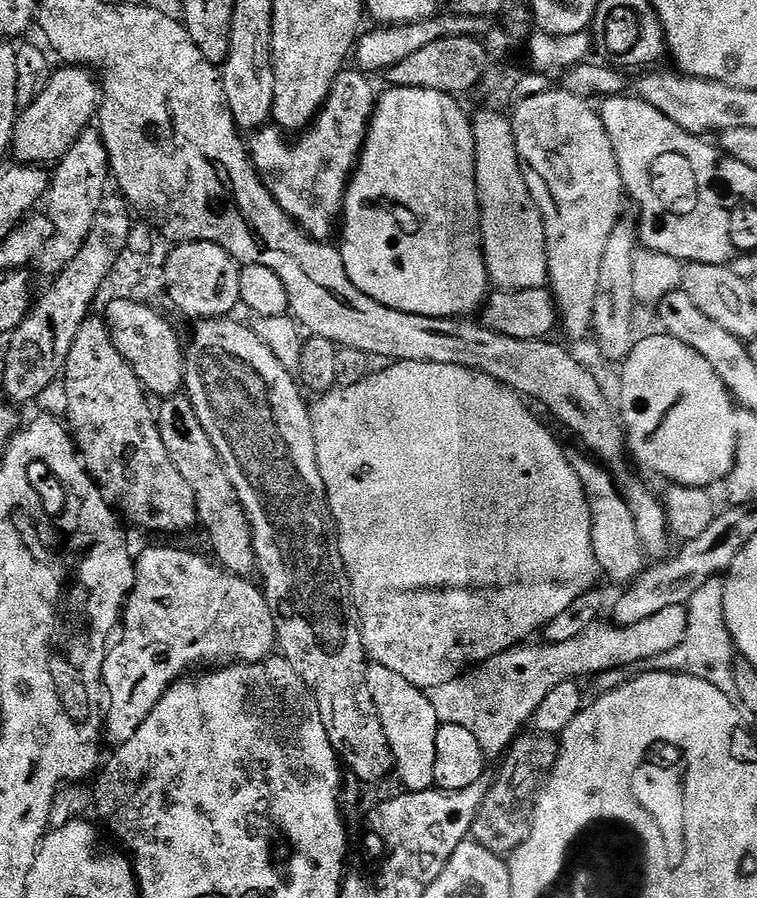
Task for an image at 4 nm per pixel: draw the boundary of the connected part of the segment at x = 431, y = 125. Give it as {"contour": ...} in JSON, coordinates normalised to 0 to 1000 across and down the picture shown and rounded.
{"contour":[[[514,97],[514,102],[503,101],[497,112],[495,129],[499,131],[495,147],[491,147],[490,161],[481,165],[485,175],[481,177],[480,192],[474,199],[470,200],[470,206],[465,209],[462,220],[457,220],[460,226],[460,258],[454,258],[454,290],[460,290],[461,303],[465,307],[470,307],[470,316],[476,316],[476,321],[482,321],[485,325],[491,325],[491,330],[497,330],[497,334],[507,334],[507,340],[513,343],[524,345],[527,343],[539,343],[539,347],[608,347],[613,342],[622,343],[622,339],[629,340],[633,334],[641,331],[647,325],[647,311],[645,300],[641,298],[641,291],[635,277],[631,275],[630,268],[624,268],[626,265],[626,246],[631,241],[631,217],[629,206],[629,156],[625,151],[625,135],[621,129],[613,126],[613,120],[606,116],[604,108],[594,102],[580,102],[573,99],[557,98],[530,98]]]}

